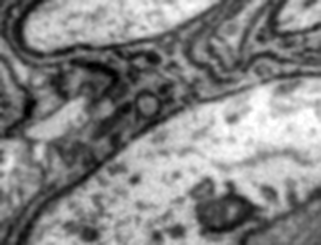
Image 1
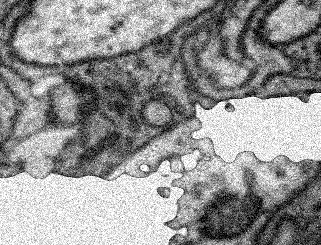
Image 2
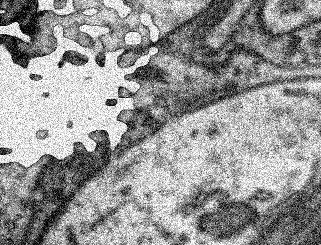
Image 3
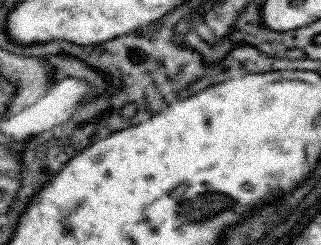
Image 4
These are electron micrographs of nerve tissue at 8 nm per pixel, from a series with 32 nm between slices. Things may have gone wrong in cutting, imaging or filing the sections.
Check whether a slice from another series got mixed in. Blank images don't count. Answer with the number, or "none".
none

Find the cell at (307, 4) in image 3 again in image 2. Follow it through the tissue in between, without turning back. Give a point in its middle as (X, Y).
(296, 15)

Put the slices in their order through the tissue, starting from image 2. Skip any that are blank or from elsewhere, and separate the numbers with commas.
2, 1, 4, 3

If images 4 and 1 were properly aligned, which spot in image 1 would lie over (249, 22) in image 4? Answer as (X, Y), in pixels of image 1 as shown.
(265, 28)

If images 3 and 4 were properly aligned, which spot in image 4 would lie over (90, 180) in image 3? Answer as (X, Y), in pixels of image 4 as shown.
(76, 158)

